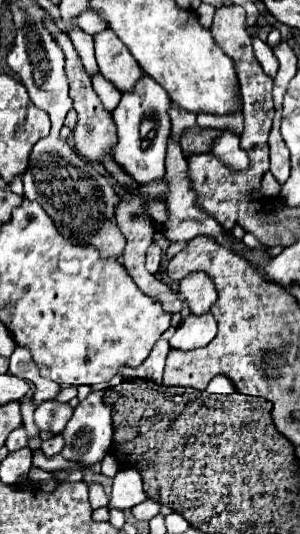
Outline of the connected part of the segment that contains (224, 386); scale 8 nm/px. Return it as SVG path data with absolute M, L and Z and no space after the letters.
M216 375L216 377L208 383L208 387L206 387L204 391L210 393L210 395L226 395L226 393L234 393L234 385L232 385L232 381L230 381L228 377Z

